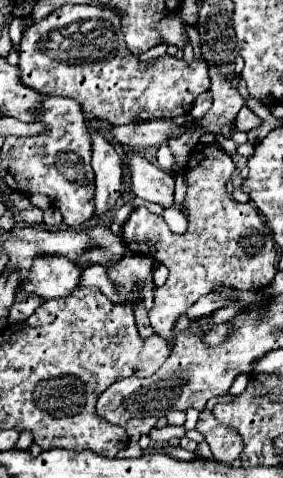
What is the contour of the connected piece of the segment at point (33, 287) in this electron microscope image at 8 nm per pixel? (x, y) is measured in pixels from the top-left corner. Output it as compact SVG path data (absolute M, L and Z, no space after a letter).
M38 258L30 278L26 278L20 288L40 298L62 298L76 288L80 276L82 268L74 262L66 262L66 258Z

